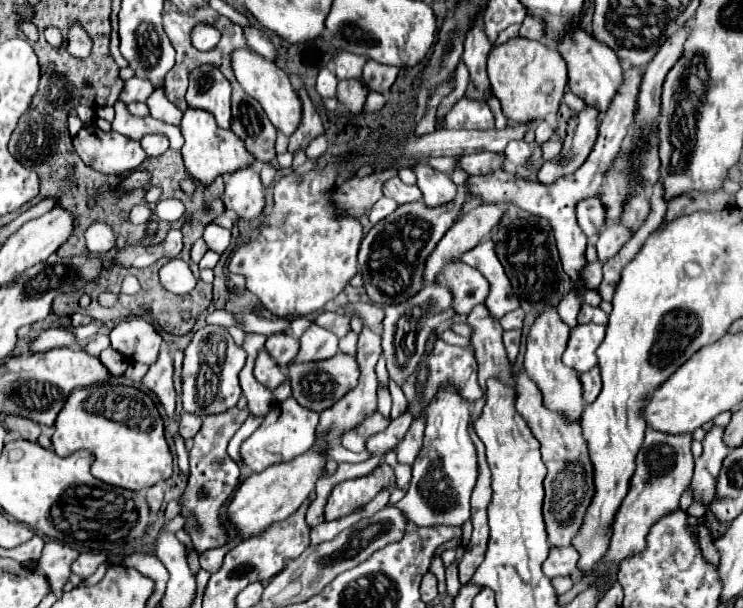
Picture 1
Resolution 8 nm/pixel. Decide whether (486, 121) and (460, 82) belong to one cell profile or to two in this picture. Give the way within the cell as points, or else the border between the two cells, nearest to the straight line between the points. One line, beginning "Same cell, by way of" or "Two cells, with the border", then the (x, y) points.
Two cells, with the border (442, 121), (444, 118), (446, 118), (446, 114), (450, 112), (452, 106), (455, 103), (457, 103), (458, 100), (461, 100), (465, 96)

